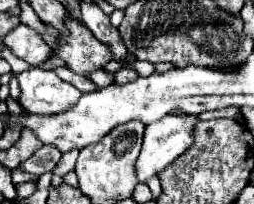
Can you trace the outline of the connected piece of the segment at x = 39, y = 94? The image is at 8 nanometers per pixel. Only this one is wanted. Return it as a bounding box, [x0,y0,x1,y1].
[18,69,82,115]

